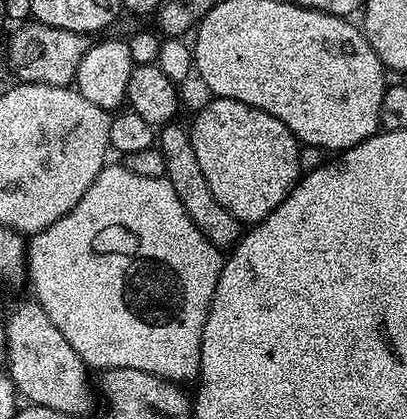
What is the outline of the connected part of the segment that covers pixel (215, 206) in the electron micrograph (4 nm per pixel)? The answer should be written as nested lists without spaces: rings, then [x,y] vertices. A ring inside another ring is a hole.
[[[180,121],[165,123],[158,131],[158,151],[164,154],[164,171],[168,183],[174,185],[174,193],[178,193],[178,201],[182,201],[182,209],[186,209],[186,213],[190,217],[190,221],[194,221],[194,225],[201,231],[203,235],[209,239],[218,248],[231,249],[240,242],[240,236],[244,234],[246,227],[240,220],[234,218],[232,214],[217,201],[214,193],[210,193],[210,185],[206,181],[206,177],[202,173],[201,167],[198,165],[198,157],[194,157],[194,145],[192,144],[192,136],[189,128],[180,124]]]

